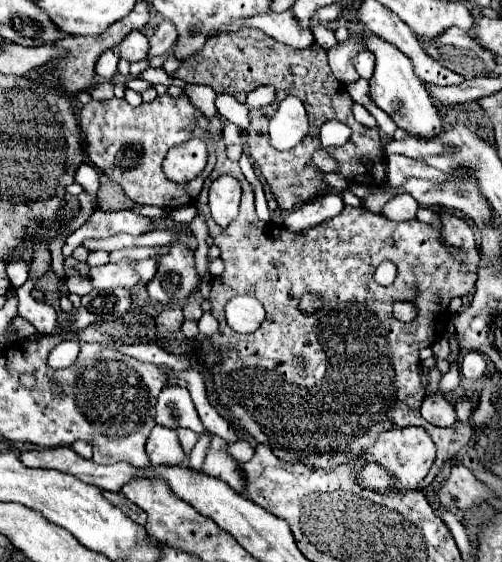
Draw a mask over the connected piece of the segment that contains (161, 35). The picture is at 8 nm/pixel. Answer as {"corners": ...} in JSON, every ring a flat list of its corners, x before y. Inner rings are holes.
{"corners":[[163,19,157,25,155,33,149,37,149,43,151,43,149,57,163,55,165,51,169,51,173,47,175,41,177,41,177,27,173,27,173,23,169,23,169,19]]}

